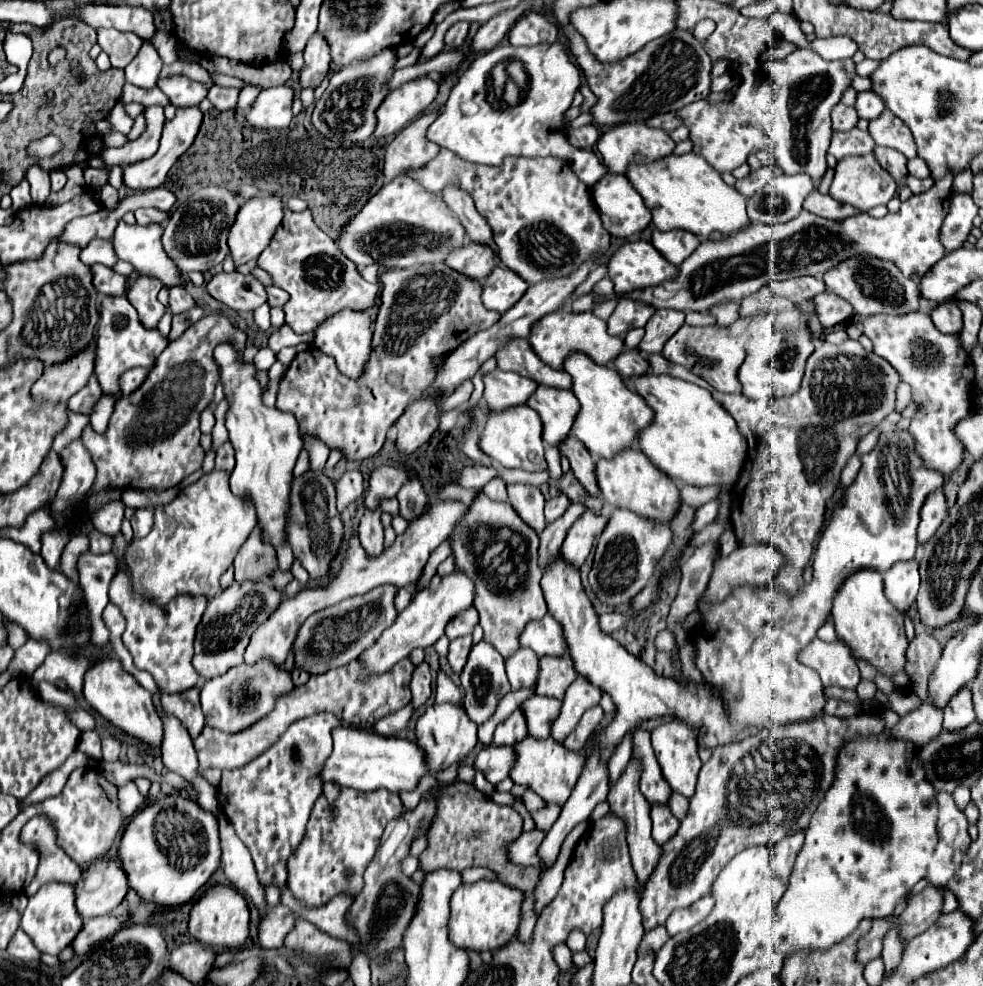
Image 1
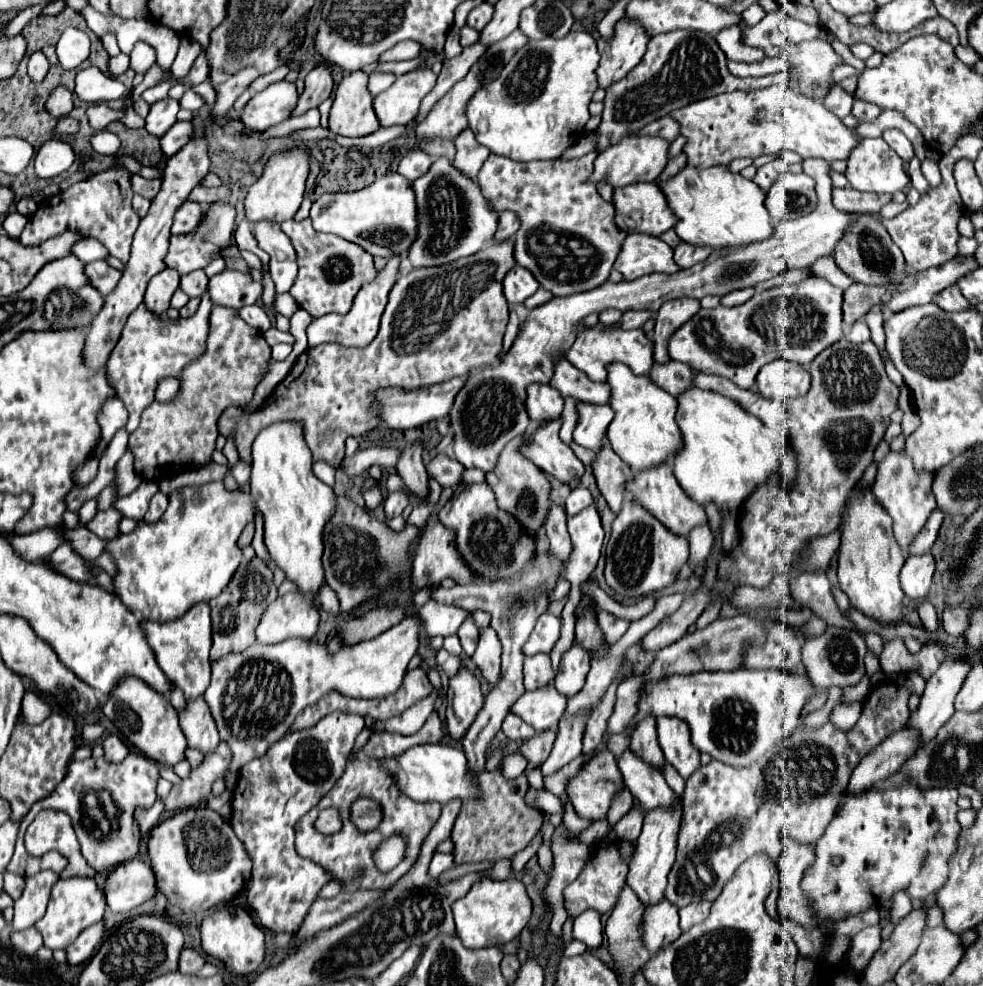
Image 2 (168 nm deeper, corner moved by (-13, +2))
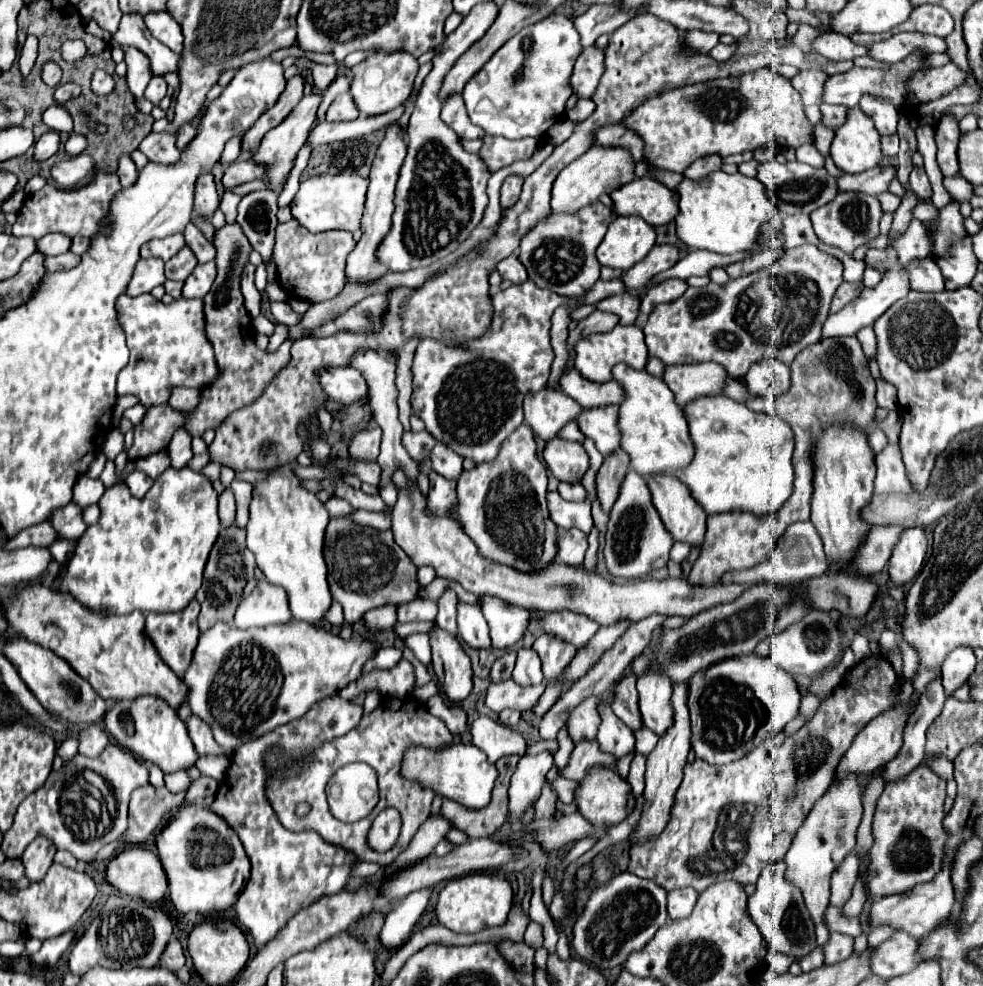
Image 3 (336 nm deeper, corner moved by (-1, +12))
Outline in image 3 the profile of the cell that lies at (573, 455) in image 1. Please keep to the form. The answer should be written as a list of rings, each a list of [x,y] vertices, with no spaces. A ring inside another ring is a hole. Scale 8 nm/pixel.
[[[621,448],[615,450],[611,456],[605,456],[605,460],[595,476],[597,496],[599,496],[599,502],[601,502],[601,508],[605,514],[609,514],[609,510],[613,506],[627,470],[629,470],[629,458]]]

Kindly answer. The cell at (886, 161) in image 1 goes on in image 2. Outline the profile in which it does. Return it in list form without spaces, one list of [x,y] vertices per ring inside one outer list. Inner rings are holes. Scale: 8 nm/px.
[[[889,128],[889,130],[883,132],[883,138],[885,138],[885,142],[887,142],[887,144],[889,144],[905,162],[913,156],[913,146],[911,146],[909,138],[907,138],[901,130]]]

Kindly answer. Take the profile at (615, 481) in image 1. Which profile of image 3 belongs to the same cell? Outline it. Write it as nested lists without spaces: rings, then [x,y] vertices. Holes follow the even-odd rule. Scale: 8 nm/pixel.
[[[651,474],[647,476],[647,486],[651,490],[651,502],[655,506],[655,510],[659,512],[665,528],[671,532],[671,536],[675,540],[681,542],[689,542],[691,546],[699,546],[703,544],[703,534],[705,534],[705,518],[707,514],[703,512],[703,508],[691,498],[691,492],[687,490],[687,486],[683,482],[679,482],[675,476],[671,474]]]

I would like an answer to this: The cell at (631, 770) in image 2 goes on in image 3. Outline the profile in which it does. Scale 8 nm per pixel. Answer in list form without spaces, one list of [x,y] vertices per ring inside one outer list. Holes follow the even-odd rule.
[[[599,704],[601,714],[601,726],[597,734],[597,742],[601,746],[601,752],[611,754],[615,758],[623,758],[627,754],[635,752],[635,734],[633,730],[627,730],[619,718],[611,714],[611,708],[605,704]]]

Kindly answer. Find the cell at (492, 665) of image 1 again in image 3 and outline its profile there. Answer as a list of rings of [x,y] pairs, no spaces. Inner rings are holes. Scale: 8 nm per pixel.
[[[463,604],[457,606],[457,624],[459,624],[459,638],[469,644],[475,650],[491,648],[491,636],[489,626],[475,604]]]

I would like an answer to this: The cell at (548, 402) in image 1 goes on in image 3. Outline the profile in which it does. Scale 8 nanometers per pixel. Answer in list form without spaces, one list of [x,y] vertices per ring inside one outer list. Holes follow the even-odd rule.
[[[599,406],[581,410],[577,416],[579,430],[591,438],[597,450],[607,456],[619,448],[619,430],[617,430],[617,406]]]

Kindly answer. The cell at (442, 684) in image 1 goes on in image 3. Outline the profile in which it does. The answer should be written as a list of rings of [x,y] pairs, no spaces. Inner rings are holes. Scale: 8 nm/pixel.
[[[411,634],[405,644],[413,650],[417,660],[423,664],[431,664],[431,644],[429,644],[429,634]]]

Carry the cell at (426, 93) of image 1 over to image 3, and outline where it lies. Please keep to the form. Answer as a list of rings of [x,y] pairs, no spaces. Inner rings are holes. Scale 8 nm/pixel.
[[[403,50],[389,52],[389,54],[375,54],[375,56],[367,58],[365,62],[353,66],[351,68],[353,84],[351,84],[349,92],[351,92],[359,112],[365,116],[373,116],[373,114],[389,112],[391,108],[399,106],[411,94],[417,70],[419,70],[417,60]]]

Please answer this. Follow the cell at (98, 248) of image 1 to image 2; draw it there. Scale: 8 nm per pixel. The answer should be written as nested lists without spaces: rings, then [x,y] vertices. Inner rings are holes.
[[[81,238],[73,248],[71,248],[71,252],[79,258],[79,260],[83,260],[85,264],[89,264],[89,262],[93,262],[93,260],[105,260],[109,254],[107,254],[107,250],[103,248],[103,244],[99,244],[97,240],[93,240],[93,238]]]

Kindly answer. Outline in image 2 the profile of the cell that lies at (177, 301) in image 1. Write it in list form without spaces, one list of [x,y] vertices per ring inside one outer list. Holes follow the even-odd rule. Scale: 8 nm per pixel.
[[[203,270],[199,272],[189,272],[185,276],[181,276],[181,290],[189,296],[189,298],[195,298],[195,296],[201,296],[205,290],[207,290],[207,282],[209,278],[205,276]]]

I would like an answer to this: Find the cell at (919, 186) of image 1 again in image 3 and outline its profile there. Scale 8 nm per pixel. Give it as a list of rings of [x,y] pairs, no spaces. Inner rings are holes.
[[[897,134],[891,138],[881,138],[881,146],[883,146],[883,154],[885,156],[897,156],[899,152],[899,138]]]

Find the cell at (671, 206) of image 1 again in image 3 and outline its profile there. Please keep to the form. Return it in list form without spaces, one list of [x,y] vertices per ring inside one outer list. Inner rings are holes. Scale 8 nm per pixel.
[[[717,170],[699,180],[683,178],[675,190],[679,194],[679,214],[675,218],[677,236],[693,250],[709,250],[717,254],[747,252],[757,244],[763,222],[771,222],[781,230],[779,212],[765,196],[765,186],[757,178]]]

